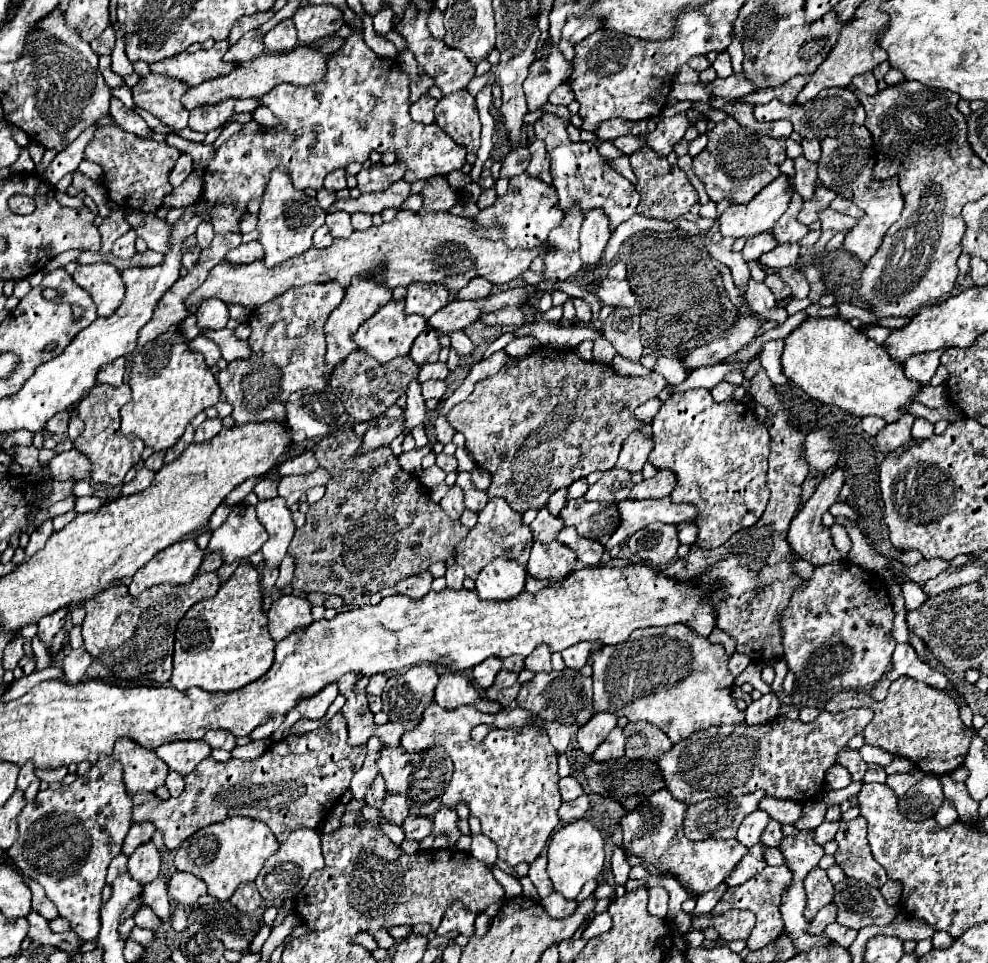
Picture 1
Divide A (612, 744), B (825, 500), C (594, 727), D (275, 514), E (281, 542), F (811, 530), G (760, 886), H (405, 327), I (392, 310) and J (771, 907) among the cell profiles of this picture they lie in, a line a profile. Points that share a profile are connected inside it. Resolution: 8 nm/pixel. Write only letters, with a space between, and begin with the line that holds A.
A
B F
C
D E
G J
H I

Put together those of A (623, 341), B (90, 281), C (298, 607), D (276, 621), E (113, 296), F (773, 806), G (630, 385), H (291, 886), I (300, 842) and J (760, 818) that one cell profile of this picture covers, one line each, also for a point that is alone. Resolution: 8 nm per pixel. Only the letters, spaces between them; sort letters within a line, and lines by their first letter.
A
B E
C D
F
G
H I
J

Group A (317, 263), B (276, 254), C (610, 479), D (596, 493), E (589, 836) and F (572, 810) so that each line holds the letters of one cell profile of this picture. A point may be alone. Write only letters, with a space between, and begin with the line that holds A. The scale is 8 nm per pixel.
A
B
C D
E
F

